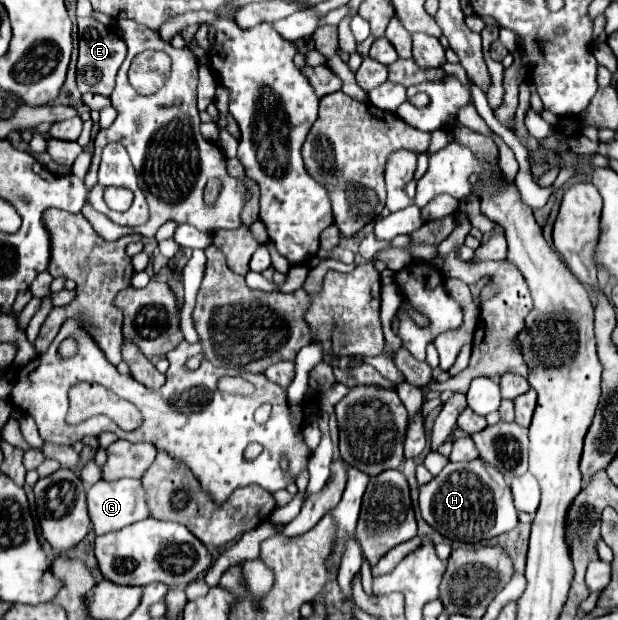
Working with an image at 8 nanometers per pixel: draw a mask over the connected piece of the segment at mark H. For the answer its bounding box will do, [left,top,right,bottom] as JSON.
[419,460,517,542]

